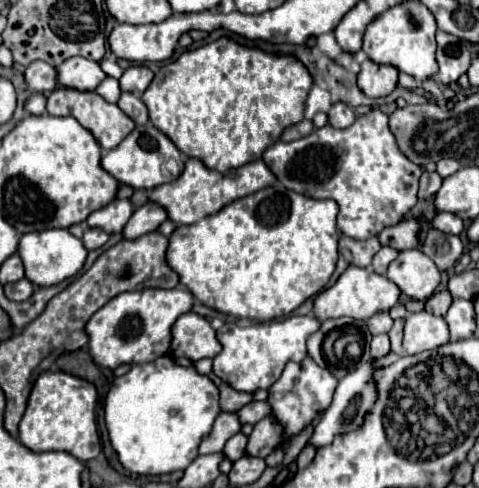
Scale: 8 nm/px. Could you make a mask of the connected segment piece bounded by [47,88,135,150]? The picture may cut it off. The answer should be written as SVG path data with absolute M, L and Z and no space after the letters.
M57 88L47 96L47 112L51 116L73 116L81 126L93 132L103 150L113 150L135 130L135 122L117 106L103 100L97 92L79 92L73 88Z

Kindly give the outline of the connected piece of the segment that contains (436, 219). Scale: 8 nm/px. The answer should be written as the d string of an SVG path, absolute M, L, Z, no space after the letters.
M437 212L431 220L431 226L445 232L445 234L461 234L463 220L451 212Z

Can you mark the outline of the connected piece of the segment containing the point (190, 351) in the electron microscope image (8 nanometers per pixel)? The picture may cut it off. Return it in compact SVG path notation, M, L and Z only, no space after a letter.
M189 312L183 314L173 324L173 342L171 354L173 356L187 356L191 360L201 358L215 358L221 352L221 342L207 318Z

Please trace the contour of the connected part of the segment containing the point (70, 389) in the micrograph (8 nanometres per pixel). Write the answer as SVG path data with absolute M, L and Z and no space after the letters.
M43 372L31 390L27 410L19 422L19 442L33 452L63 450L87 462L101 452L101 442L95 424L95 404L97 388L73 374L67 372Z

